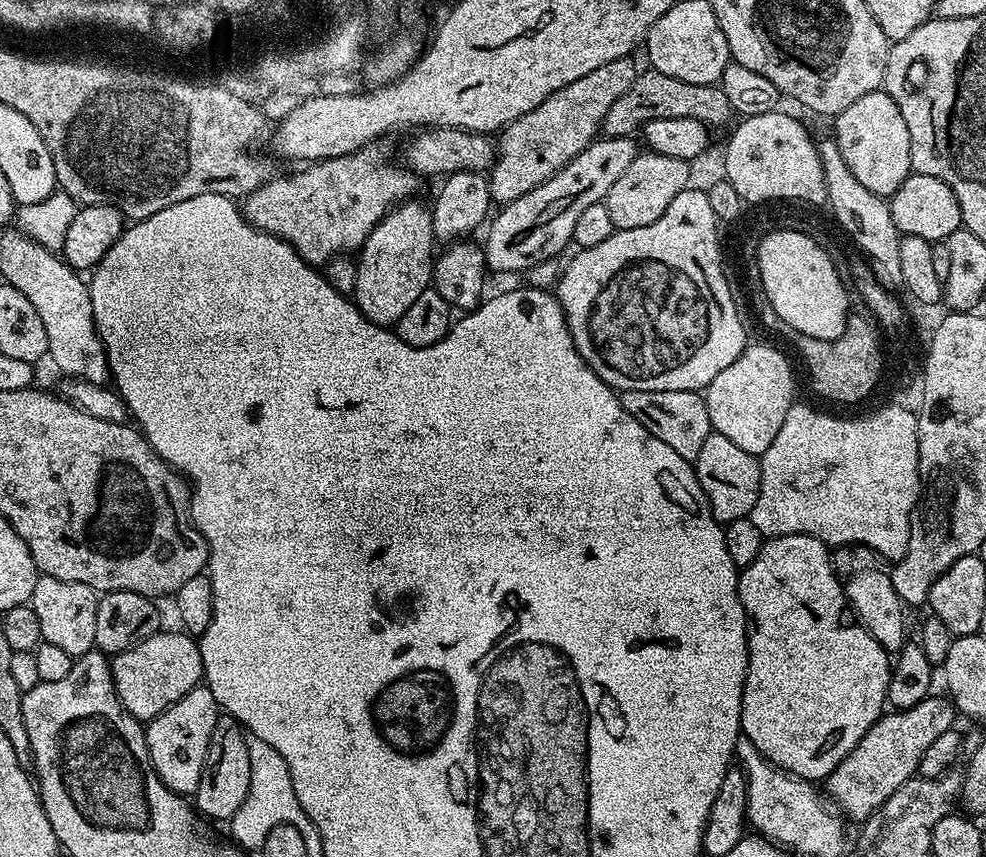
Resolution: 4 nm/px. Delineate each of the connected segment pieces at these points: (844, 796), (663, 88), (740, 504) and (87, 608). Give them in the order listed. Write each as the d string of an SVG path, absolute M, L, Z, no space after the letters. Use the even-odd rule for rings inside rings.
M929 694L909 708L885 711L880 719L874 722L874 726L870 726L858 746L850 750L846 758L842 758L840 765L829 776L824 777L823 795L849 821L868 820L883 806L886 798L890 798L890 794L898 790L898 786L919 773L922 754L926 754L926 749L942 734L953 731L955 724L952 723L955 720L958 720L956 707L944 694Z
M655 70L641 71L634 78L630 90L610 106L602 129L604 136L632 136L639 133L646 122L654 118L692 118L703 124L715 126L733 119L734 113L726 94L716 84L695 84L670 78Z
M713 431L706 442L702 442L702 450L698 450L694 467L710 510L721 525L731 520L743 520L751 513L760 493L760 461L757 457L746 454L746 450L734 446L730 438L722 438L722 434Z
M37 575L30 603L34 614L38 614L38 626L42 626L43 643L58 646L73 658L93 651L94 630L98 626L97 599L98 593L82 582L62 582L62 578Z

